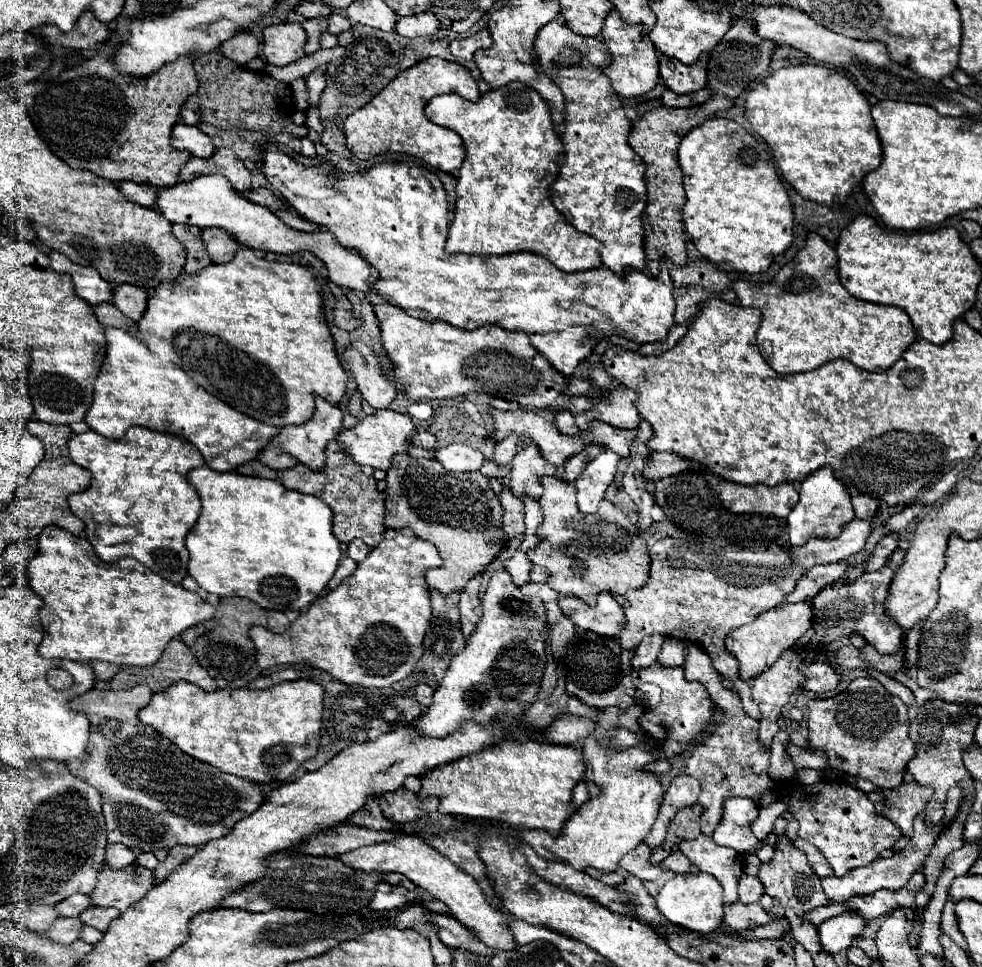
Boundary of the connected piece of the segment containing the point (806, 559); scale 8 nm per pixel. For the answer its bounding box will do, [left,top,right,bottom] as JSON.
[788,520,870,570]

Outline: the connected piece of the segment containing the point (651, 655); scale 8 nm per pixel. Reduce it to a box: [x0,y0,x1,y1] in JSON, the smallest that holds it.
[632,638,662,668]

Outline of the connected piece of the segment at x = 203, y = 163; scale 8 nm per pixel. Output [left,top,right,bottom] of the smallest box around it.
[180,148,252,194]

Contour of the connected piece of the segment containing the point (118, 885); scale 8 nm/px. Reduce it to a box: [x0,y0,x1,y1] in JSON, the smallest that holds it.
[90,864,154,912]

